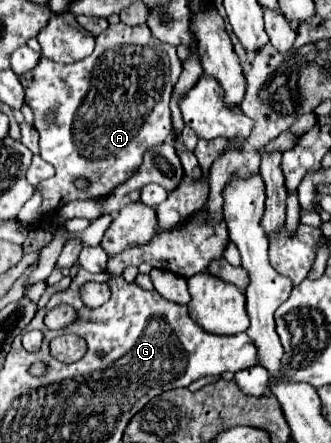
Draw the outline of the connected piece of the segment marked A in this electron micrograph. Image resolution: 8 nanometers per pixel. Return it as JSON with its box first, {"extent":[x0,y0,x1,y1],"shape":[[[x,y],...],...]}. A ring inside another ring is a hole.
{"extent":[19,25,181,215],"shape":[[[109,25],[105,33],[97,35],[97,47],[93,55],[73,65],[61,65],[49,61],[45,57],[25,75],[19,77],[21,85],[25,87],[25,103],[33,109],[35,121],[33,127],[39,131],[39,149],[41,159],[55,167],[55,175],[39,185],[43,193],[41,215],[59,211],[65,203],[73,199],[93,199],[105,197],[111,193],[121,181],[129,179],[137,167],[141,165],[143,153],[149,147],[161,145],[171,135],[171,111],[169,101],[173,93],[173,85],[181,75],[181,61],[175,53],[173,45],[165,45],[157,41],[147,25]],[[53,109],[57,113],[55,123],[45,121],[45,113]],[[85,177],[89,181],[87,189],[77,189],[75,179]]]}

